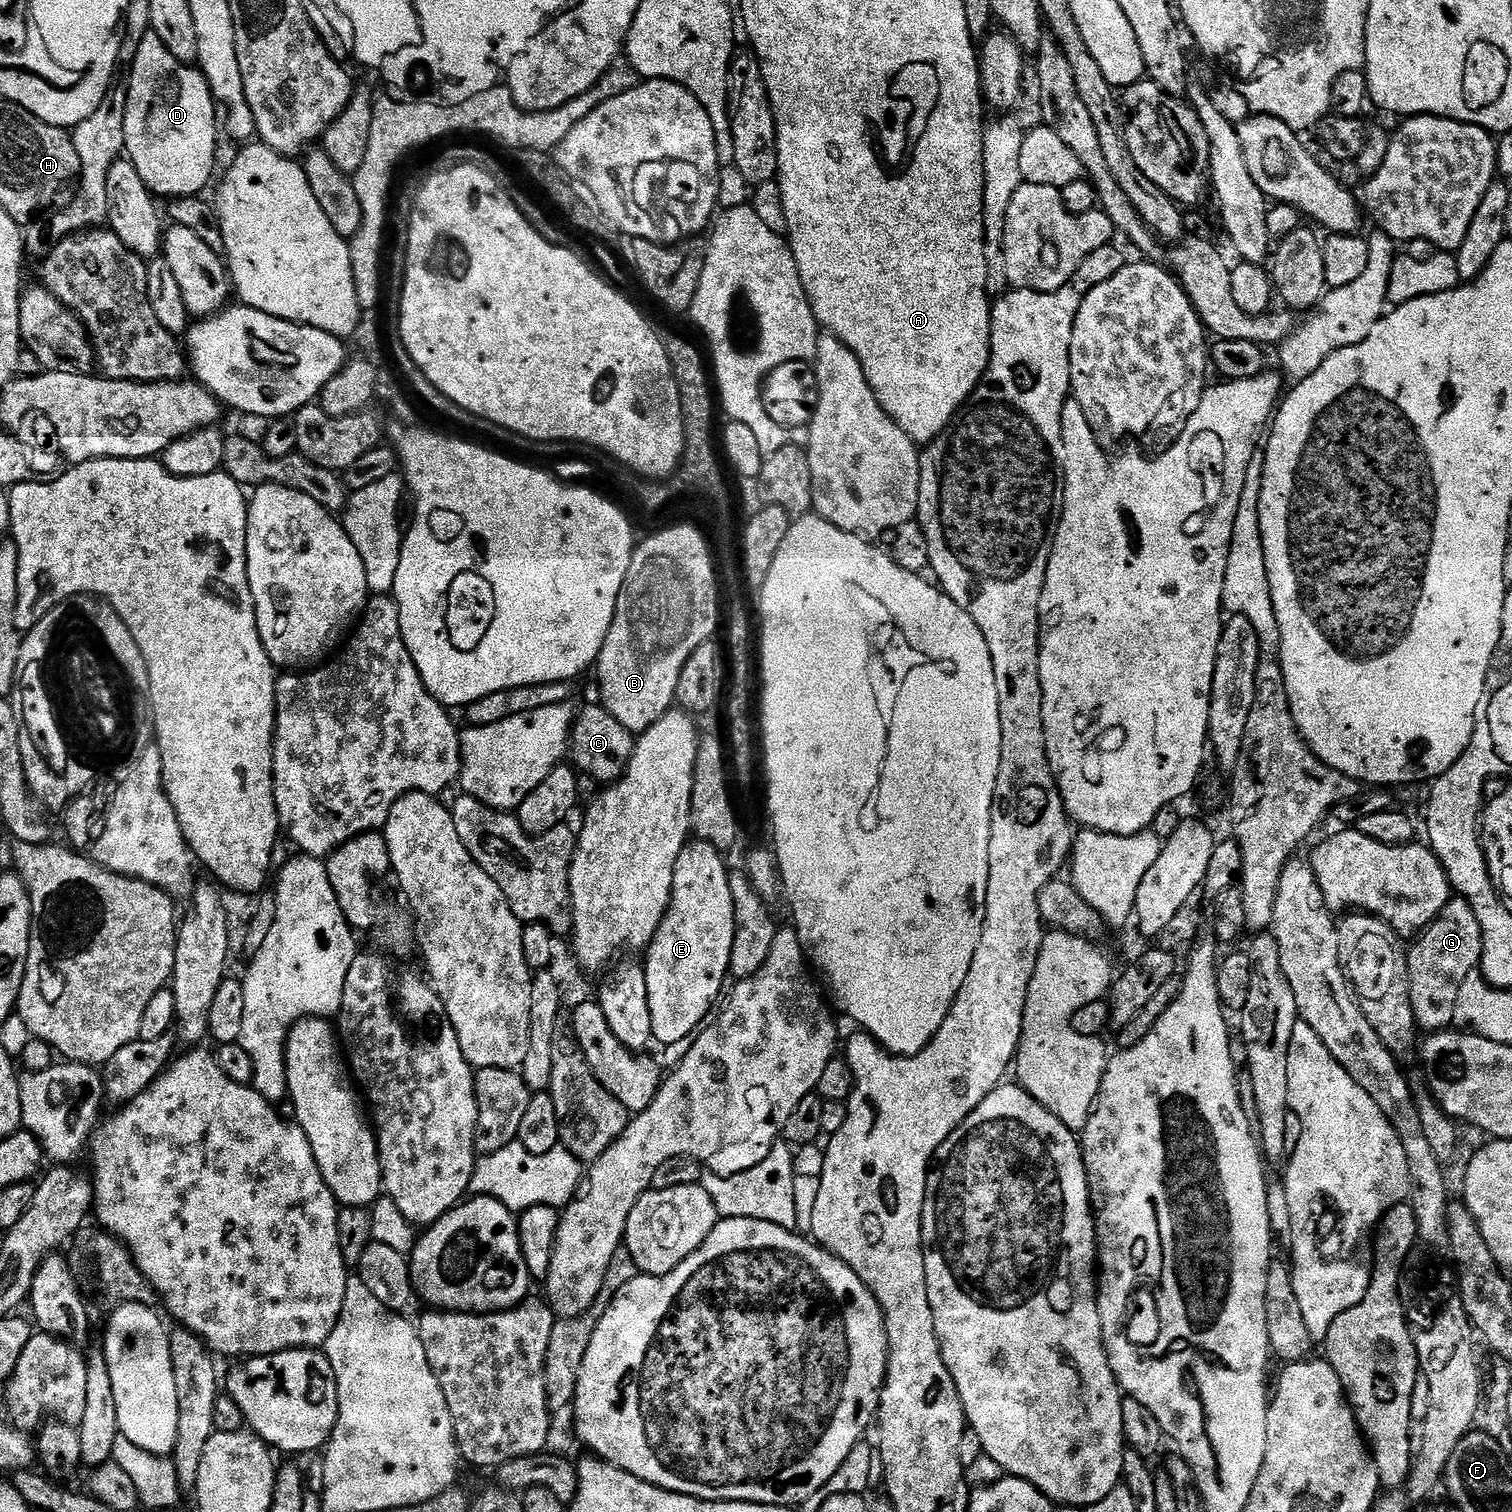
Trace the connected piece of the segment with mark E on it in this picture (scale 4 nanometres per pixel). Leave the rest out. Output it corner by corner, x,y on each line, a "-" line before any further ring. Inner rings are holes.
698,839
685,844
682,854
678,854
668,909
647,946
648,957
642,960
646,974
646,994
650,1002
652,1038
657,1045
683,1045
709,1019
708,1011
712,1003
716,999
719,1001
725,991
724,979
727,981
730,976
730,946
734,946
734,898
730,894
730,868
724,865
724,860
725,853
710,846
710,842

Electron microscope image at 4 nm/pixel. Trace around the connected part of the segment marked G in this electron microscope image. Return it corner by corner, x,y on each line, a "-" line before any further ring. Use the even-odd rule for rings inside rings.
1453,898
1440,911
1440,917
1415,937
1413,948
1407,949
1408,985
1410,986
1410,1002
1416,1015
1416,1023
1421,1029
1428,1028
1429,1033
1447,1029
1454,1021
1454,1006
1458,1006
1458,990
1462,990
1462,982
1471,972
1477,971
1482,958
1482,926
1478,926
1478,918
1474,910
1465,900

